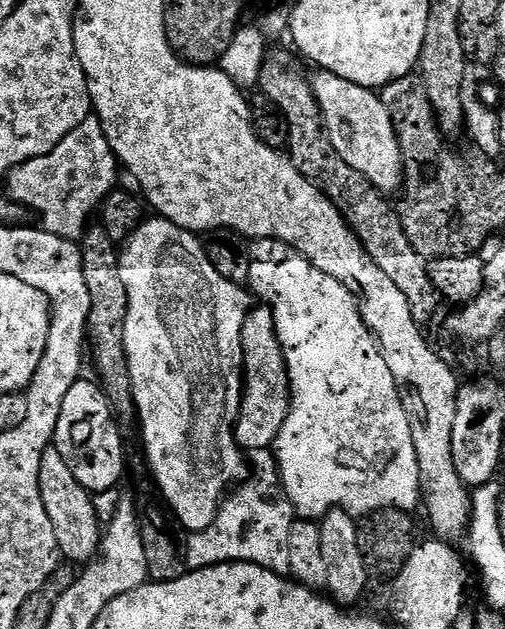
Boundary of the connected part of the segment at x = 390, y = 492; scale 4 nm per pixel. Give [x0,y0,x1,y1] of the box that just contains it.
[247,240,419,522]

